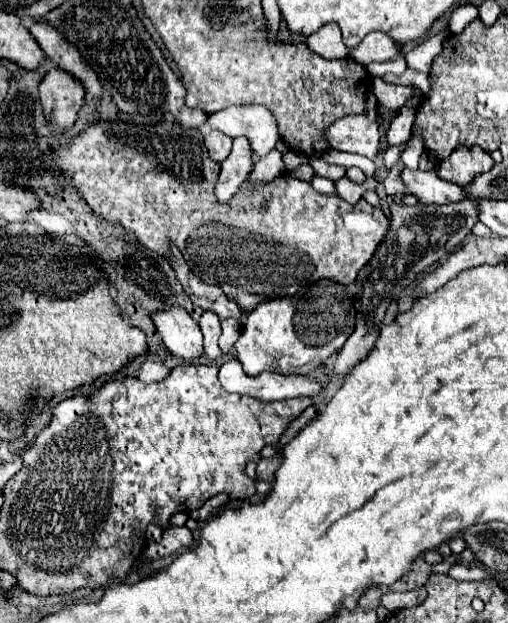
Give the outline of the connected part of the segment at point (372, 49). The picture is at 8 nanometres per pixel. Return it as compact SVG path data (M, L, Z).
M369 32L361 44L351 50L351 58L363 66L371 62L387 62L401 54L401 44L397 44L389 34L383 32Z

